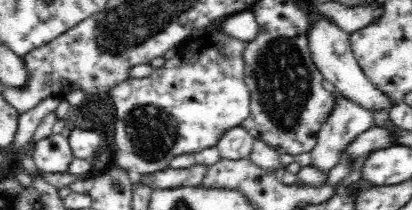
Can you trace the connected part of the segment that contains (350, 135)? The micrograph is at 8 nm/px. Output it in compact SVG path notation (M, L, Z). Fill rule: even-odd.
M342 95L337 96L337 103L327 117L327 121L318 132L315 149L311 155L310 165L321 171L329 171L345 160L343 154L347 147L361 134L371 129L373 111L356 105Z

